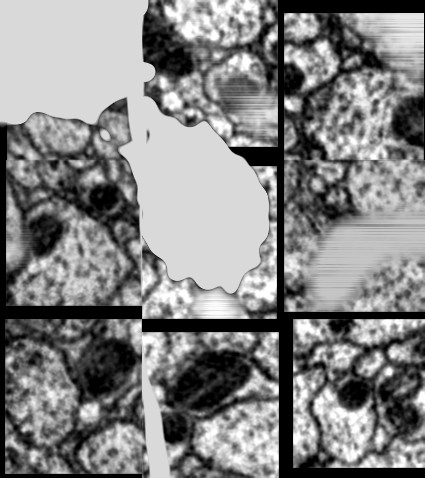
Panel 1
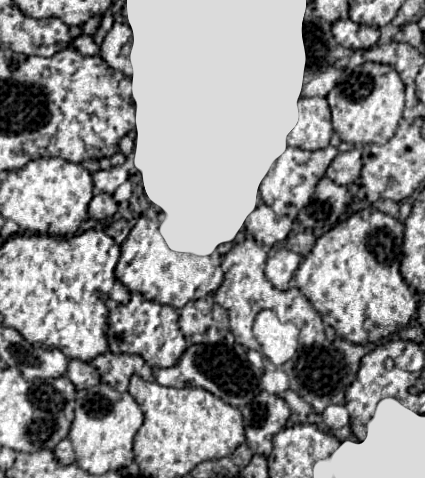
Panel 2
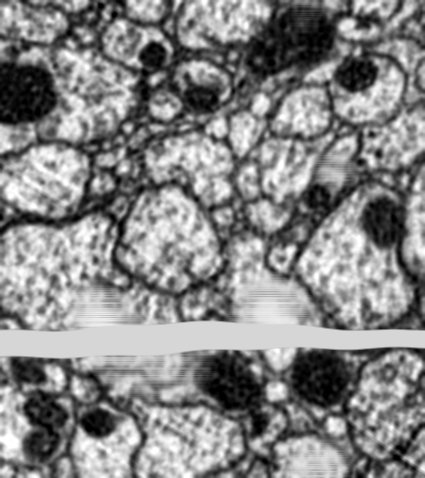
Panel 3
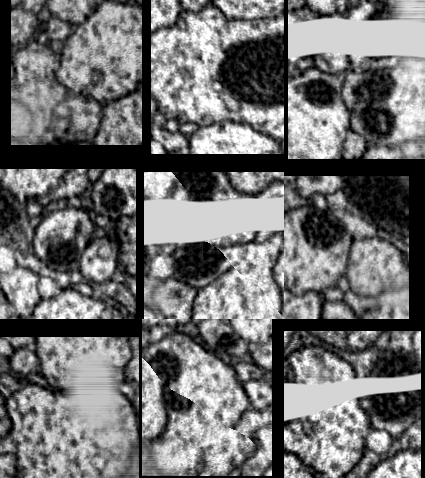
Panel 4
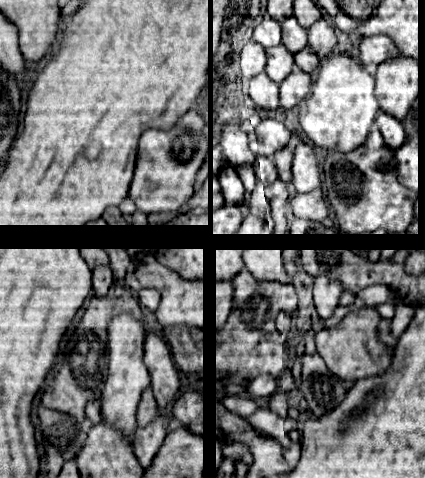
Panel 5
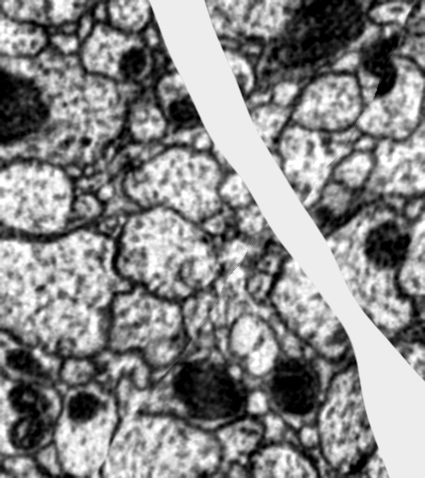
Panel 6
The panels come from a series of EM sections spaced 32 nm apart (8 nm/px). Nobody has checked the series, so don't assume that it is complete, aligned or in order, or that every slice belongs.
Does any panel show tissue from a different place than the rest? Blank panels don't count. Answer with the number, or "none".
5

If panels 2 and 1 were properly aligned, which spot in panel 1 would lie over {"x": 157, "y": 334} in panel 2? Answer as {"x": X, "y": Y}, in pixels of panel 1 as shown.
{"x": 297, "y": 323}

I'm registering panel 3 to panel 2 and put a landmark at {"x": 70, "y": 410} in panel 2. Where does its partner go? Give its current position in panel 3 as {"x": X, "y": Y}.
{"x": 70, "y": 425}

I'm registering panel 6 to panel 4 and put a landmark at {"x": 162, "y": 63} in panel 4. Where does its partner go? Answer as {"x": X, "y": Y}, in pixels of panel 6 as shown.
{"x": 97, "y": 109}

